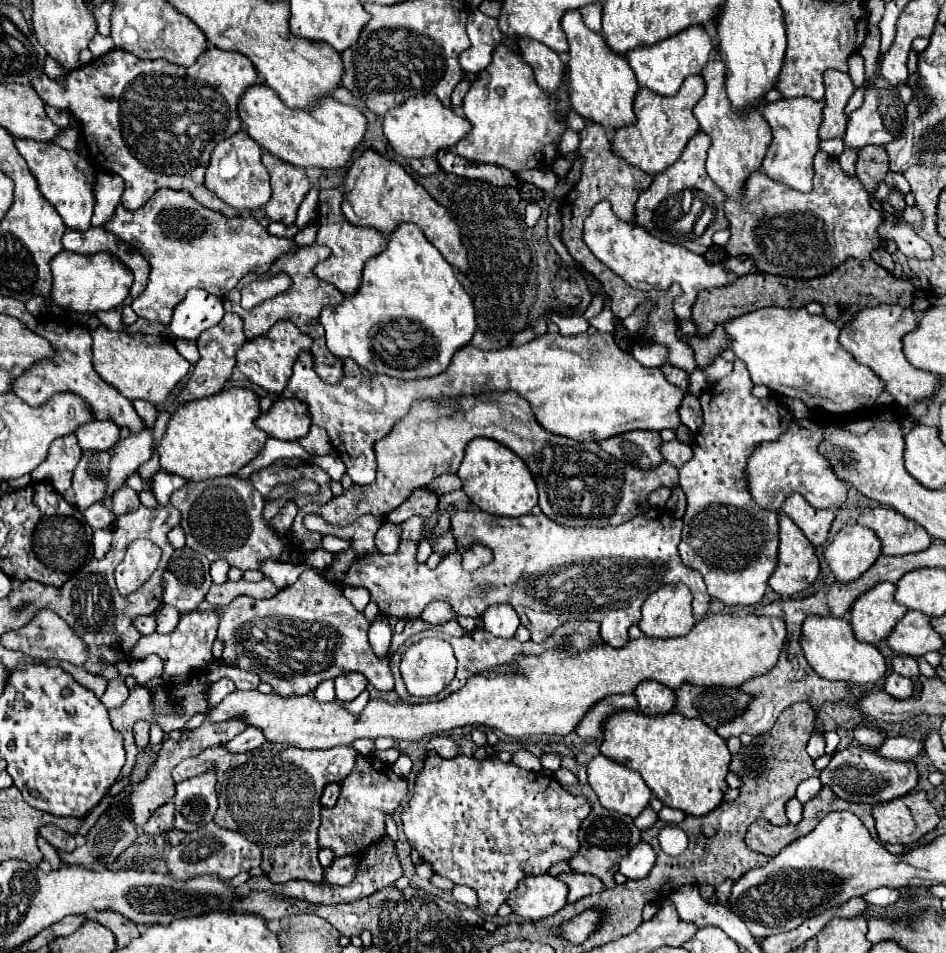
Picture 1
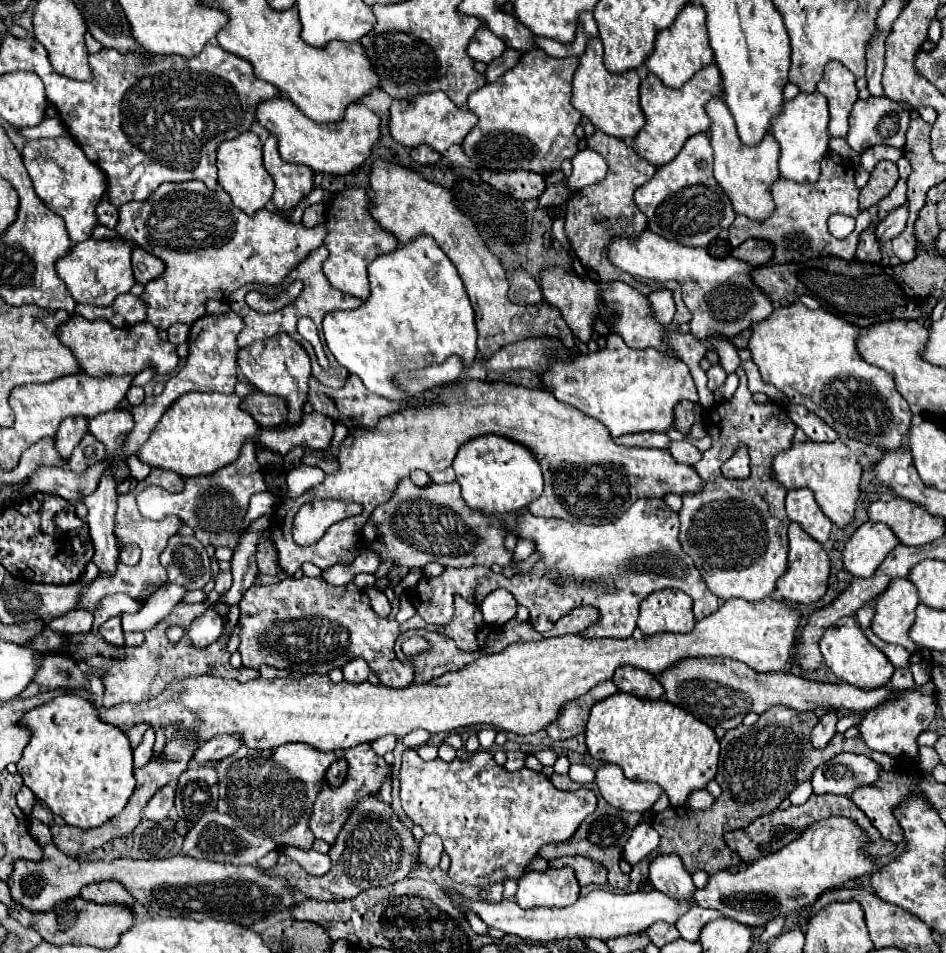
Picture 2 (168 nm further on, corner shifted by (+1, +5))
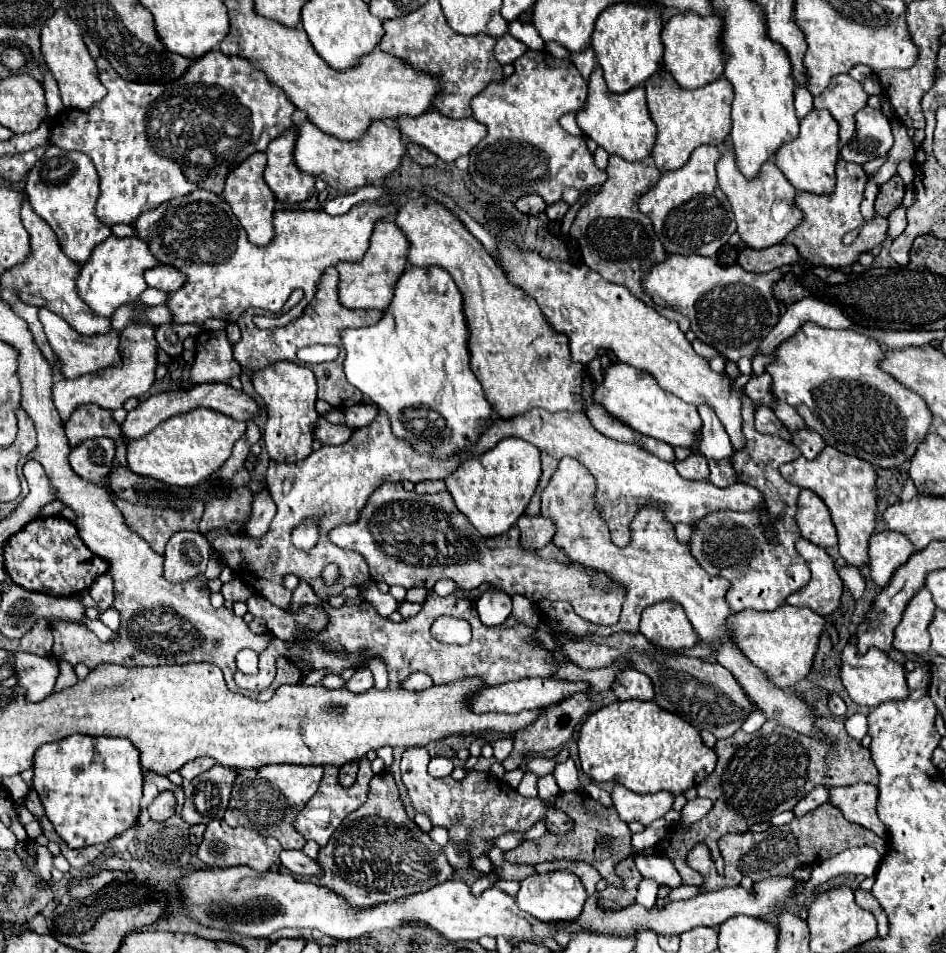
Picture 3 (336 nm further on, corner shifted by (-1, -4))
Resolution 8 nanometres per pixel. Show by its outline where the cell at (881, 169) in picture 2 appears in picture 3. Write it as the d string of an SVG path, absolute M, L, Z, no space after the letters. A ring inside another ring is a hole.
M895 175L887 183L883 183L879 187L879 195L875 199L875 211L877 211L877 215L887 217L903 201L903 195L905 195L905 185L903 185L903 181L901 181L899 175Z

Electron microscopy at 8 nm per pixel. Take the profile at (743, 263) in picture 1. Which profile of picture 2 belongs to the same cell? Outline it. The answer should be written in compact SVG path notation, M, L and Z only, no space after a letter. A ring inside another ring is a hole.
M747 240L733 250L733 256L757 268L757 266L763 266L763 264L771 262L773 244L767 242L767 240Z

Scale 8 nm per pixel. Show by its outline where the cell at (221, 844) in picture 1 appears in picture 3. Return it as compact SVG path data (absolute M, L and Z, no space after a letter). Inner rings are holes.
M213 819L207 825L207 831L203 835L201 845L197 847L197 859L209 867L235 867L235 865L247 865L259 873L265 873L271 869L271 865L279 859L281 845L273 837L263 837L253 829L247 827L229 827L225 821Z

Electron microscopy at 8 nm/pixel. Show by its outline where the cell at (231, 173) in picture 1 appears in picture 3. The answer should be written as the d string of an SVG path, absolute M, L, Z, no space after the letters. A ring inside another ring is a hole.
M257 151L245 159L245 163L239 163L233 171L229 171L225 179L225 191L223 197L231 205L233 215L239 219L243 229L247 231L247 237L255 245L267 245L273 237L273 211L275 211L275 195L263 181L263 169L267 165L267 155L263 151Z

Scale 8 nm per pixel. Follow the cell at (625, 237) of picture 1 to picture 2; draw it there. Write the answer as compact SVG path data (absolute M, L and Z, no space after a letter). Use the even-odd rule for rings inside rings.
M645 230L637 240L615 238L609 246L609 258L615 266L629 272L637 280L675 280L685 286L685 306L691 310L691 332L697 338L707 336L725 336L735 338L751 324L765 320L773 312L773 302L763 294L763 290L753 282L749 266L743 260L733 256L727 258L713 258L705 248L691 248L681 246L677 242L659 238ZM731 286L731 288L721 288Z

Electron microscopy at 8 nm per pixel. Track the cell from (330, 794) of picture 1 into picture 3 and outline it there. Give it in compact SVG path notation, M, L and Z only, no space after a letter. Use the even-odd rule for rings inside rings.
M353 761L353 763L347 763L345 767L341 767L341 769L339 769L339 785L351 787L351 785L355 783L357 767L359 767L359 763L357 763L357 761Z

